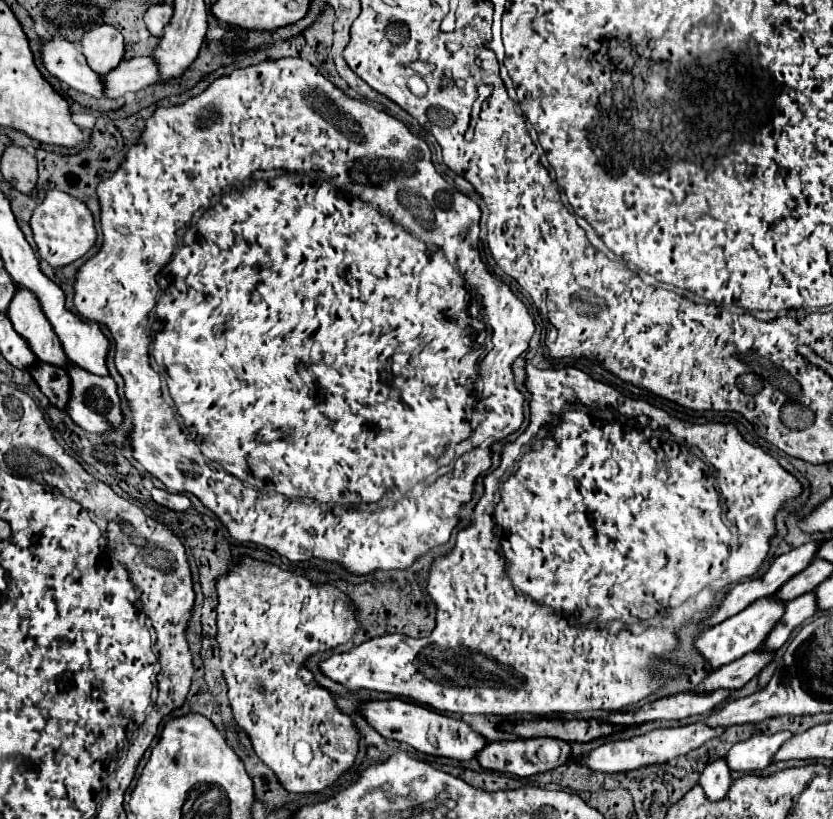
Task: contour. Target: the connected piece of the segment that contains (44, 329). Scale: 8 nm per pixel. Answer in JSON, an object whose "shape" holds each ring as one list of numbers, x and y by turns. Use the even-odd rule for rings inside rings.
{"shape":[[19,285,19,297,11,301,9,319,15,331,21,337,25,337,25,341,29,343,31,351,37,355,39,361,55,359,55,363,49,363,49,365,59,365,63,369,71,365,71,361,67,361,67,355,61,347,59,337,55,337,51,323,39,309,39,301,35,301,35,297,27,293,27,289,23,289,21,285]]}

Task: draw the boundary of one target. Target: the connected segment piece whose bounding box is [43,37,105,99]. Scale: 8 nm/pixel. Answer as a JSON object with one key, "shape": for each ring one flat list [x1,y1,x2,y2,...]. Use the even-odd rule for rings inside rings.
{"shape":[[53,37,43,43,43,63,51,75,59,81,67,83,71,89,87,93,91,97,103,95,103,75,91,71,81,51,75,49,73,43,63,41,61,37]]}

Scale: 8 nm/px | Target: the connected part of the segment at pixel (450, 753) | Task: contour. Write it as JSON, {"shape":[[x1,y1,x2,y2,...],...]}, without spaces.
{"shape":[[399,699,369,701,363,705,361,713,383,737,403,741,403,743,415,747,417,751,429,753,429,755,441,755,441,757,467,761,467,759,475,759,481,753,481,749,489,743,481,733,473,731,469,723,447,717,443,713,437,713,437,711,417,705,417,703,405,703]]}

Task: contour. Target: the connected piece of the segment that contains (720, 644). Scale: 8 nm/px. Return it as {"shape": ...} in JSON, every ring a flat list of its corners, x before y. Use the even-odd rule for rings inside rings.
{"shape":[[763,597,753,601,747,609,743,609,741,613,737,613,735,617,729,617,721,623,717,623,715,627,707,629,697,641,695,647,709,659,711,667,717,669,721,665,727,665,739,657,743,657,745,653,755,651,757,647,763,645,763,641,769,637,769,633,773,631,773,627,779,623,779,619,785,613,785,601,777,599,777,597]]}

